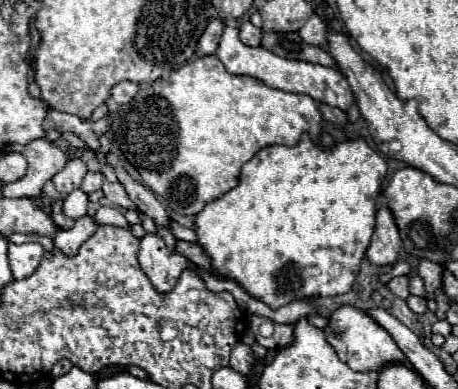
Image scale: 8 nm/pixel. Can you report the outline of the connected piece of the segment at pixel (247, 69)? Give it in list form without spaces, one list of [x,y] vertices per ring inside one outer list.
[[[228,25],[224,27],[224,33],[220,37],[220,45],[216,49],[216,57],[224,63],[226,71],[232,75],[248,75],[252,79],[262,81],[268,87],[274,87],[274,89],[304,93],[304,95],[310,95],[318,103],[328,103],[328,105],[338,107],[342,111],[348,111],[348,107],[354,101],[352,89],[340,71],[336,71],[332,67],[324,67],[324,65],[306,63],[306,61],[282,59],[264,47],[248,47],[240,41],[236,27],[228,27]]]

